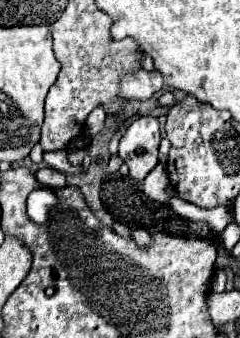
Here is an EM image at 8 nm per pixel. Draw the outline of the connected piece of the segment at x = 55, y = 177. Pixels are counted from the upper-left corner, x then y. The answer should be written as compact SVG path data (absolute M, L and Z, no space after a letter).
M41 167L35 177L39 179L41 185L45 187L53 187L53 189L61 189L65 187L65 173L57 171L57 169L51 169L51 167Z

